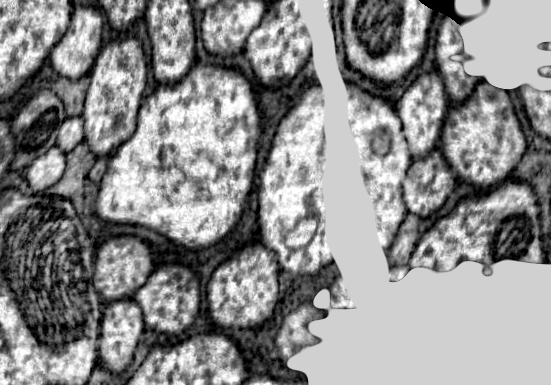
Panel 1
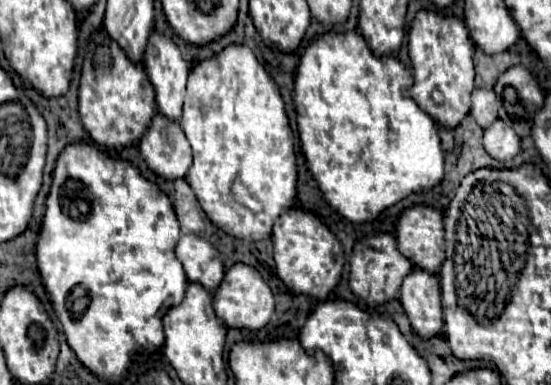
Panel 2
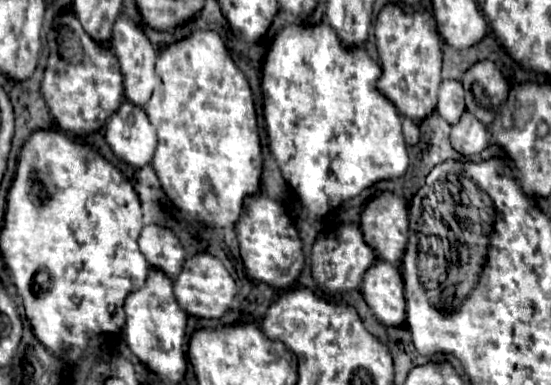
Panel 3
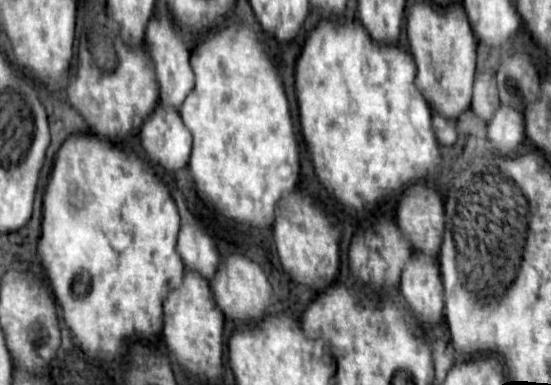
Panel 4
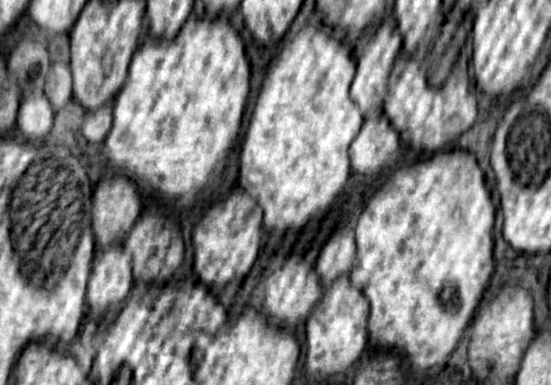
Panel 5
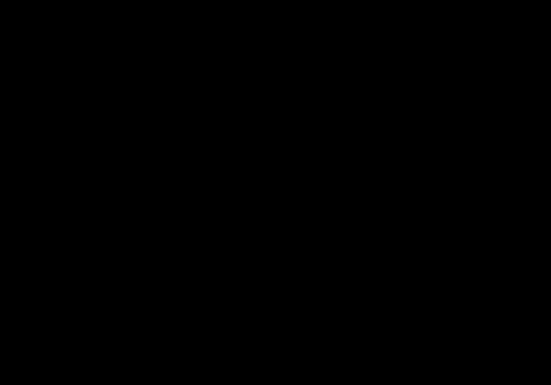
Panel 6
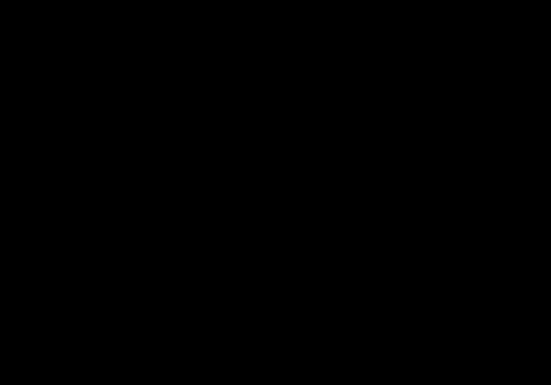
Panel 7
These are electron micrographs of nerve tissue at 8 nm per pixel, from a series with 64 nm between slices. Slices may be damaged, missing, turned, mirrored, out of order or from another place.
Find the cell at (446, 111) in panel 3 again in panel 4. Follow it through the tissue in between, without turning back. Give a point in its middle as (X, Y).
(484, 103)

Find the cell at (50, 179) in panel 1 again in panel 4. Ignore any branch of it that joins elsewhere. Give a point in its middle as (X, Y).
(505, 130)

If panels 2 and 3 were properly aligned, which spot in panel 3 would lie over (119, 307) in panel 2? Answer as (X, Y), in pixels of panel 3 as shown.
(81, 298)

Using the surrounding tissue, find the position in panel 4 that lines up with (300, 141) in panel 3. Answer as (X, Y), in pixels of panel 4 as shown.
(335, 145)

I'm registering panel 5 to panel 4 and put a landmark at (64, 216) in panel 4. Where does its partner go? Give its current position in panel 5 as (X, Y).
(471, 236)

